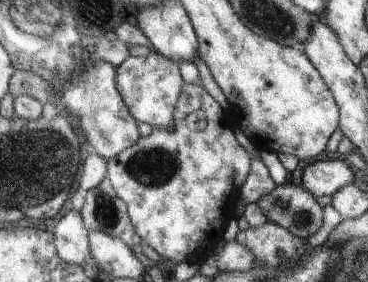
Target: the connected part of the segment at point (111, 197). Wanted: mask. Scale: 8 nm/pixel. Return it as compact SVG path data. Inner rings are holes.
M107 177L96 187L86 191L85 204L79 212L89 230L118 238L131 250L142 240L134 231L125 201L120 199Z

